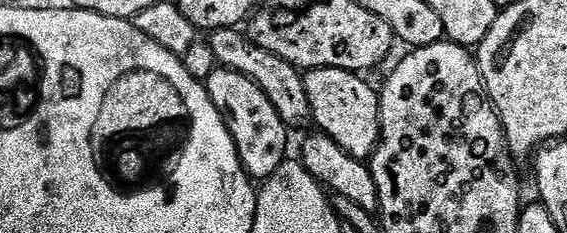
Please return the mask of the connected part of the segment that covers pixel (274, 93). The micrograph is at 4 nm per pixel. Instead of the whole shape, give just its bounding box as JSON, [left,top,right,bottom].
[207,29,313,129]

